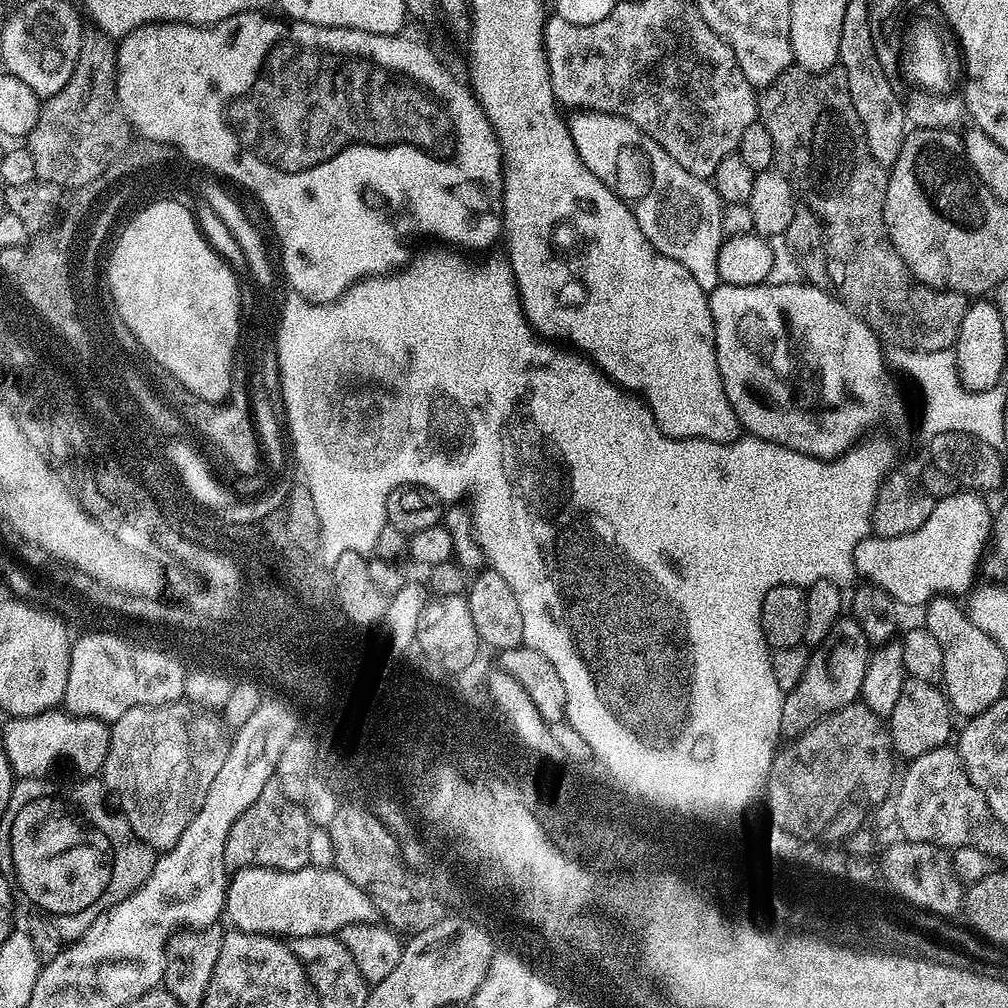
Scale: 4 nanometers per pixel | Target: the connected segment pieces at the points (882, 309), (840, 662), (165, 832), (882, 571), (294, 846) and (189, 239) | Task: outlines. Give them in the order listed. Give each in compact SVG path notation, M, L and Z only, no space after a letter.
M795 66L789 68L770 87L759 93L758 120L759 123L766 126L766 130L770 130L770 138L774 138L775 167L788 179L793 192L796 193L796 213L788 227L786 242L792 247L793 254L796 255L803 279L814 285L815 288L829 292L835 300L842 301L855 316L862 318L862 322L866 322L876 331L876 335L880 337L881 341L887 342L889 345L891 345L890 343L896 344L892 346L897 349L910 352L933 352L934 350L952 348L958 338L962 318L966 318L966 310L970 303L969 297L962 295L961 292L945 292L924 284L906 266L906 262L902 262L902 258L894 250L884 225L884 203L886 202L889 169L880 164L878 158L874 158L874 154L870 154L870 146L866 144L866 130L862 130L862 118L858 118L858 110L854 110L854 98L850 98L850 82L846 78L844 69L837 66L828 72L808 72L805 68Z
M855 618L837 620L827 638L811 649L808 665L798 686L787 689L783 735L795 738L814 726L823 716L829 716L847 704L857 703L861 699L862 678L866 678L869 655L870 643L859 622Z
M177 702L149 708L138 706L134 710L126 710L122 718L111 721L112 737L108 751L102 756L102 783L111 795L112 792L116 795L121 808L119 811L137 838L153 850L167 850L175 846L182 830L190 826L194 814L198 814L202 802L206 802L206 790L210 790L210 782L214 782L226 758L229 741L226 736L224 740L225 729L221 721L212 716L215 715L187 702Z
M958 490L950 498L935 501L929 518L917 530L906 535L868 535L855 547L855 568L857 573L869 583L874 583L888 592L895 601L906 606L925 605L934 596L958 596L972 584L974 576L983 561L987 544L991 541L993 511L981 493Z
M268 786L254 798L246 810L226 834L224 867L229 873L239 868L273 868L293 872L309 867L308 851L310 830L314 827L311 818L299 805L290 801L275 787Z
M157 206L151 208L149 213L143 213L139 220L134 222L128 220L124 226L124 233L117 238L116 245L112 248L112 253L109 251L106 256L106 283L126 332L133 336L137 345L142 349L143 355L153 365L166 369L179 384L186 388L191 396L196 396L206 402L218 403L231 390L232 374L228 370L228 364L232 353L232 344L236 340L235 292L241 281L238 276L232 273L231 263L227 259L216 260L216 257L212 256L212 252L205 248L205 244L201 243L200 236L196 234L196 228L192 225L192 220L188 219L188 212L170 210L170 206Z

